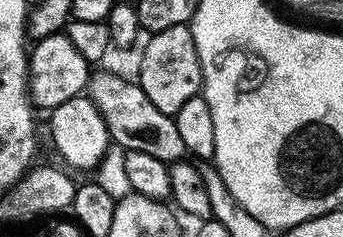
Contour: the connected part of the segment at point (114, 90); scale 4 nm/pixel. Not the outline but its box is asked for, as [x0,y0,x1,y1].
[88,71,187,163]

